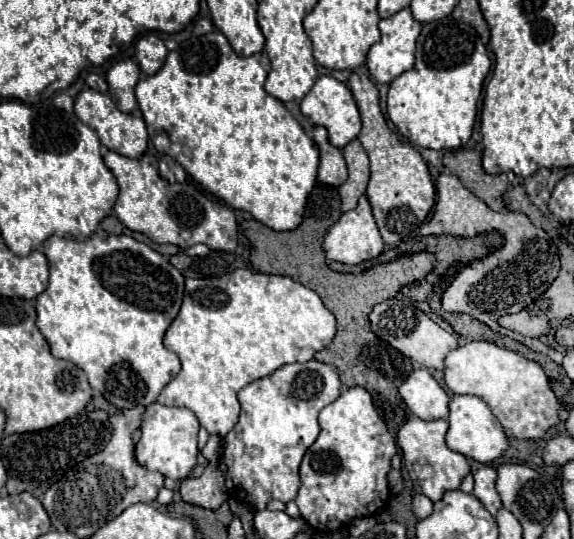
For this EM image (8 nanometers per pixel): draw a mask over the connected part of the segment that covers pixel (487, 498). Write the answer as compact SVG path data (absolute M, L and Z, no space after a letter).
M486 465L474 473L474 481L476 481L474 495L484 503L484 507L492 515L496 515L502 509L502 501L500 501L500 495L496 491L496 477L498 477L496 469L490 465Z

